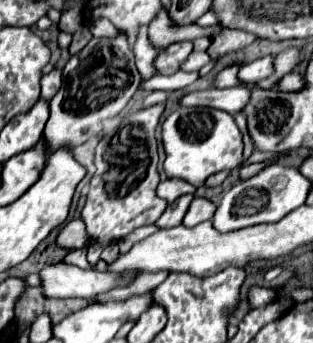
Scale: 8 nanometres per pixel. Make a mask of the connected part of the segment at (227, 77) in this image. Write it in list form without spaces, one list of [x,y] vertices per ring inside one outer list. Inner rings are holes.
[[[232,64],[232,66],[228,66],[228,68],[224,68],[224,70],[220,70],[218,74],[216,74],[216,78],[214,78],[214,82],[212,82],[212,86],[216,86],[216,88],[230,88],[230,86],[242,86],[242,82],[238,82],[238,78],[236,78],[236,74],[238,74],[238,64]]]

